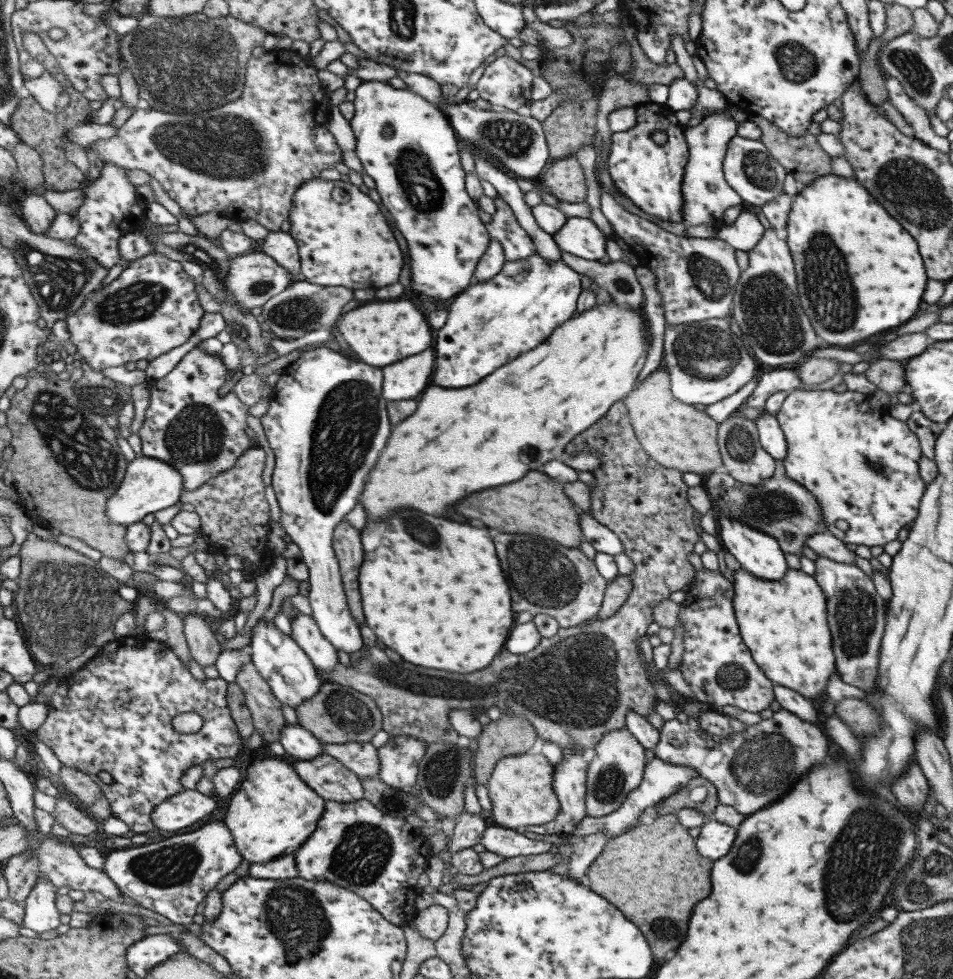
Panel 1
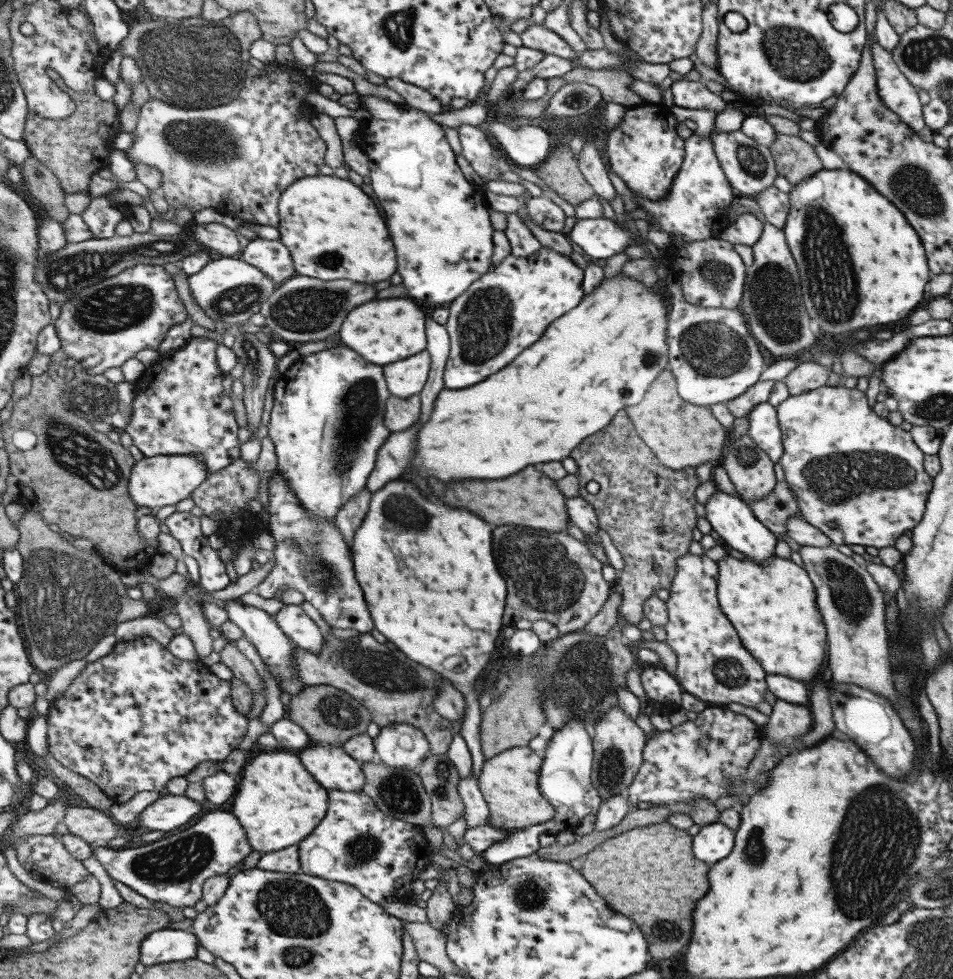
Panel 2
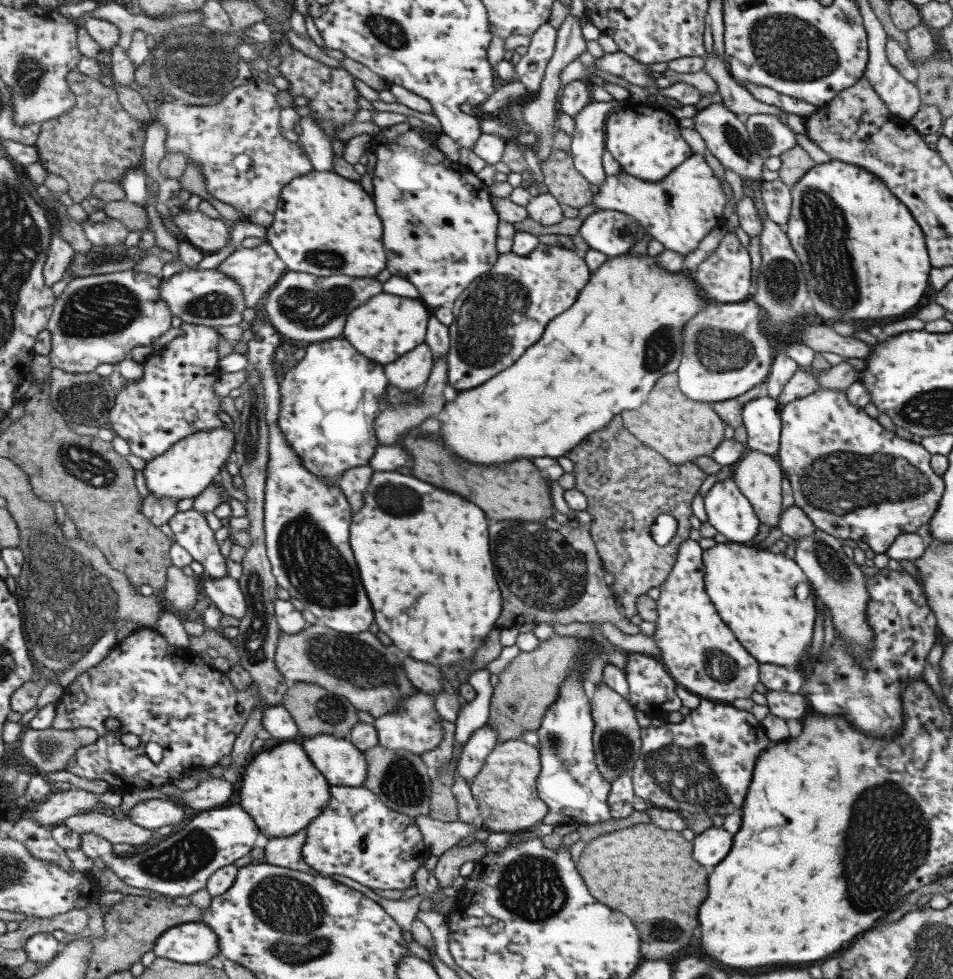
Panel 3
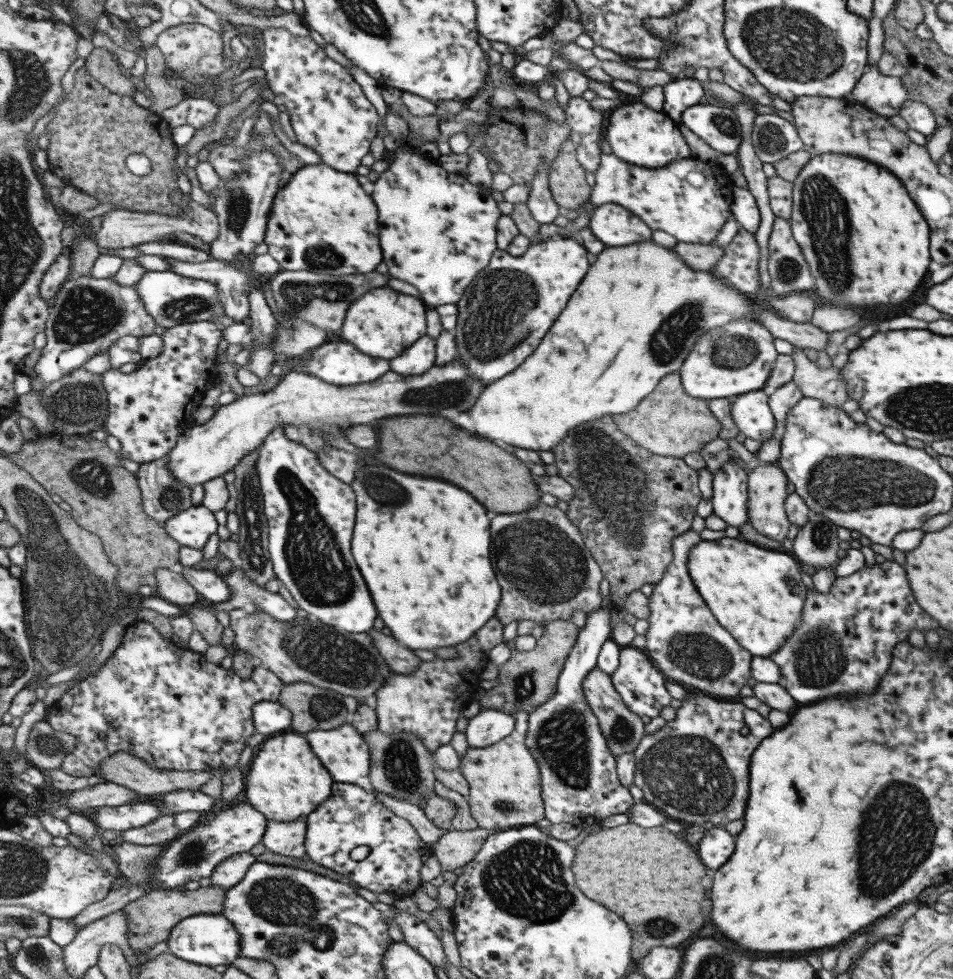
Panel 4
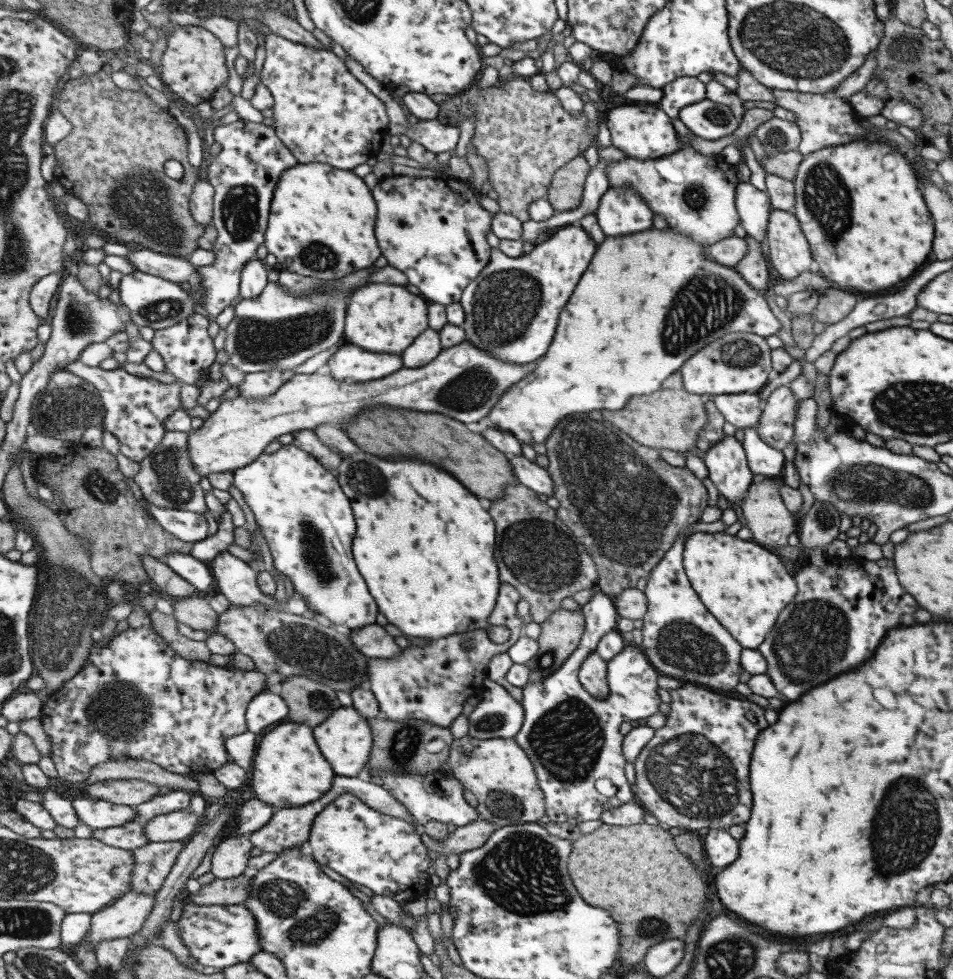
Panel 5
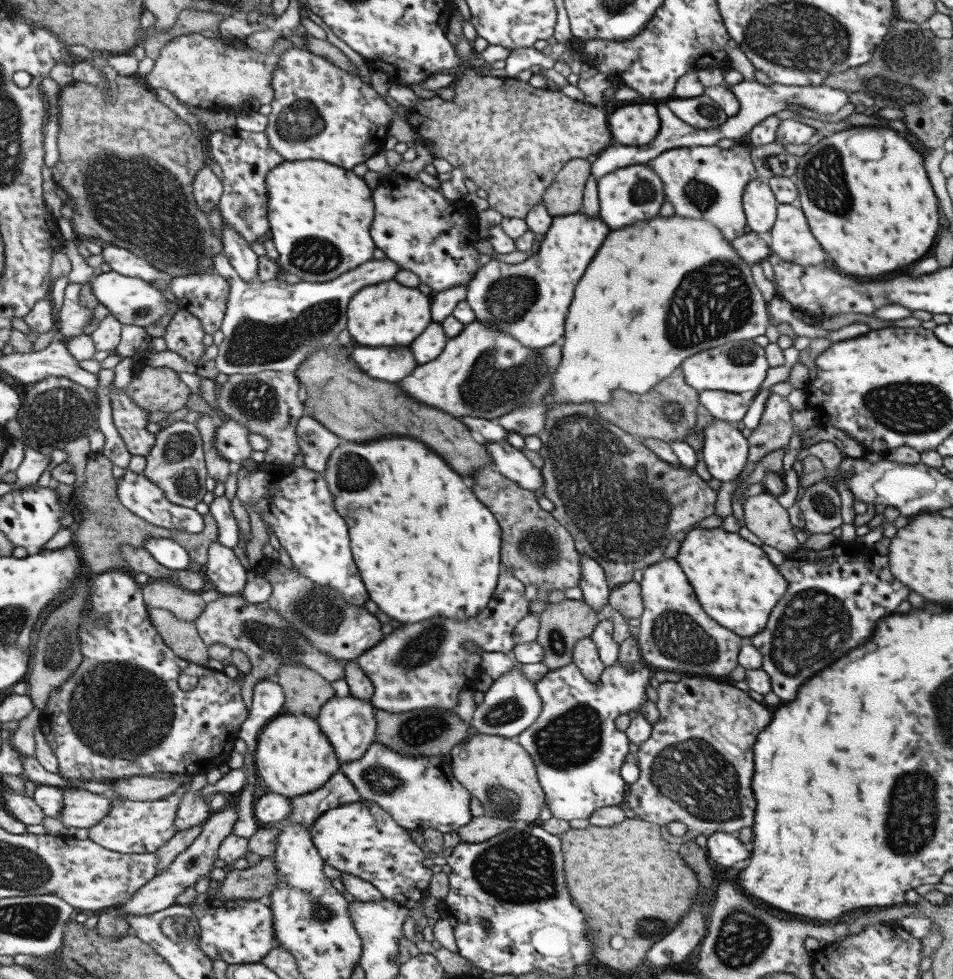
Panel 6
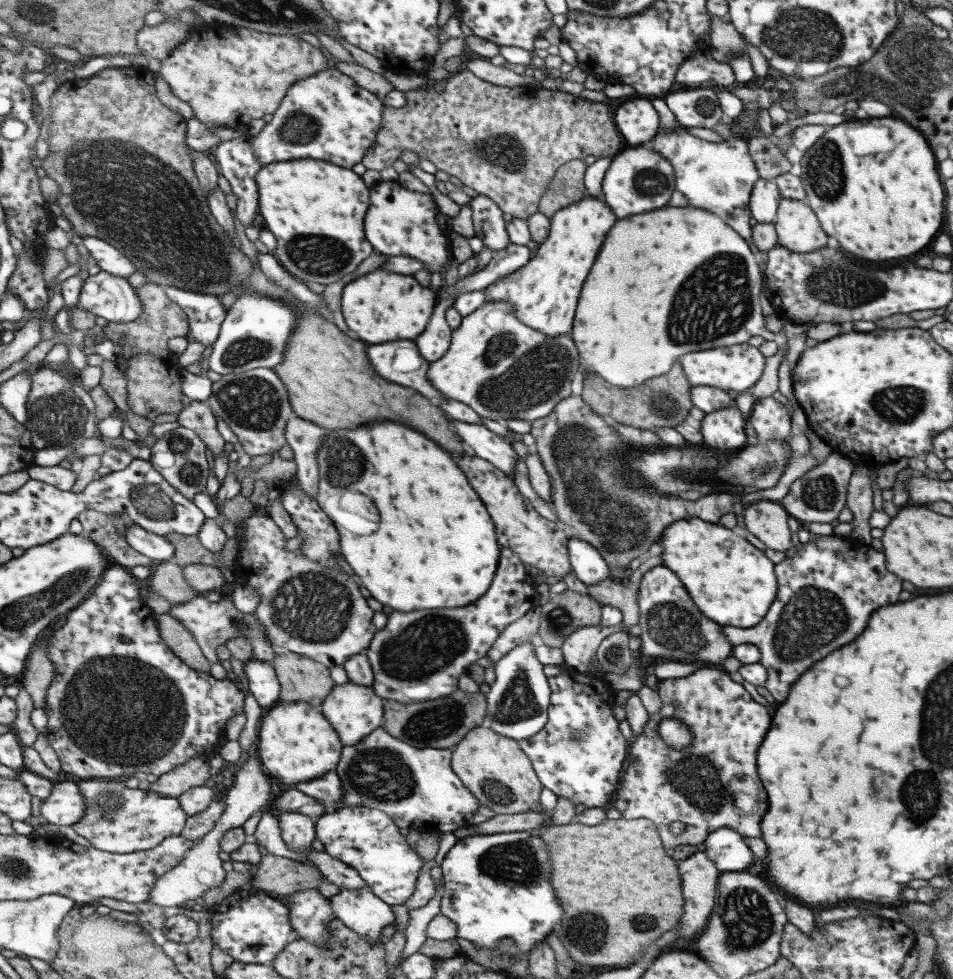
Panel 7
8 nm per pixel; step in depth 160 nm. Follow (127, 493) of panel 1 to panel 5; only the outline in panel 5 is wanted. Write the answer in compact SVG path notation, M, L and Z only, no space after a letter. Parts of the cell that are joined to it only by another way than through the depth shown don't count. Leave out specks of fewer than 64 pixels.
M469 340L440 349L438 355L419 368L401 368L373 382L353 384L335 380L331 375L295 373L271 396L235 397L219 403L199 429L187 432L187 456L200 477L219 472L233 472L256 460L264 448L283 434L317 428L319 424L343 426L360 410L386 406L419 412L433 412L463 425L488 416L499 397L536 367L536 361L515 364L496 359Z

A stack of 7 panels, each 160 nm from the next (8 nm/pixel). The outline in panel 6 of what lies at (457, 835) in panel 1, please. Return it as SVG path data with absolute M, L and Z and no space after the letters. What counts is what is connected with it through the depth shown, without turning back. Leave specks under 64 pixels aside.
M514 660L508 672L490 682L489 688L483 694L483 702L476 705L469 724L481 734L514 739L539 716L541 700L537 696L534 682L522 673L521 665Z

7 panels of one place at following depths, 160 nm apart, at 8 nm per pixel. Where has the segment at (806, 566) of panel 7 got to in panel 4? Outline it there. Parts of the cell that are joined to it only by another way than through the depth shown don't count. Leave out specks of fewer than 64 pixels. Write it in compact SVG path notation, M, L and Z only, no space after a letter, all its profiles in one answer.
M884 561L871 567L864 566L848 576L837 577L826 594L807 589L798 623L768 659L779 667L779 680L776 683L785 689L795 703L807 705L825 696L875 690L889 668L894 644L905 641L911 630L923 633L925 630L935 631L937 627L937 621L916 603L904 568L893 561Z

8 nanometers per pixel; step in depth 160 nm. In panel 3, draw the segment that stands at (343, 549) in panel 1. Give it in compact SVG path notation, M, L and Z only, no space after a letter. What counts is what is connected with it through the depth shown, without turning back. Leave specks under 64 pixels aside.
M367 465L349 468L338 476L338 488L349 503L351 514L357 512L357 509L363 504L363 496L369 486L371 473L372 470Z

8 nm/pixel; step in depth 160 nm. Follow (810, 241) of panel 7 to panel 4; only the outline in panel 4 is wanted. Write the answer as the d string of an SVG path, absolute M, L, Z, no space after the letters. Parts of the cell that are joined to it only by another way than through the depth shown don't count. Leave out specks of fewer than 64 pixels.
M775 218L768 234L768 291L782 297L793 291L812 292L814 280L799 245L794 241L788 220Z

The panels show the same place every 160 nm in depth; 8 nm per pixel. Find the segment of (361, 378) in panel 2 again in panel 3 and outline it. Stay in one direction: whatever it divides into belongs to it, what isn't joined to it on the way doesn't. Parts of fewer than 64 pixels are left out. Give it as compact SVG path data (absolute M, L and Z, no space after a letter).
M325 340L306 346L301 360L283 372L282 376L279 383L281 404L277 428L303 468L319 477L321 482L338 486L338 476L344 470L367 466L378 446L373 433L373 420L383 407L384 388L388 383L383 366L363 358L345 340Z

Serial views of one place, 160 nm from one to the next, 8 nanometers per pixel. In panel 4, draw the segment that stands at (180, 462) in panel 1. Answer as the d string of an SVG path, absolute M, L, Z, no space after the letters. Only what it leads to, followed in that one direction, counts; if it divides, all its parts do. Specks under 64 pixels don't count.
M208 320L184 322L166 328L160 337L161 352L155 358L140 361L133 372L122 373L110 366L100 374L106 391L106 419L103 423L103 430L121 444L119 454L122 457L138 464L159 460L173 449L177 438L193 426L191 415L194 408L200 404L203 393L217 384L215 352L221 339L217 323Z

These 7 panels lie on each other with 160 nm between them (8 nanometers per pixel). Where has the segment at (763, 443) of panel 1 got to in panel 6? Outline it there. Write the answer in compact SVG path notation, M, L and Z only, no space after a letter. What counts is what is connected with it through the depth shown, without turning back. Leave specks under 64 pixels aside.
M699 391L698 404L704 406L713 419L736 424L743 420L747 402L740 395L723 391Z

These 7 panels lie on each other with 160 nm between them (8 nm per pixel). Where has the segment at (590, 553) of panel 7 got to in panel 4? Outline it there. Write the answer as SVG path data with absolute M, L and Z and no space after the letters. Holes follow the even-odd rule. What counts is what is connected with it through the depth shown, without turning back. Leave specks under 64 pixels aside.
M606 605L586 614L585 624L578 629L575 644L557 675L553 696L528 714L522 742L537 763L544 818L550 824L566 822L578 827L600 824L603 818L621 814L635 802L618 779L616 758L609 752L580 683L594 668L600 646L610 638L609 608ZM622 646L618 654L617 668L610 674L610 681L618 692L621 701L625 703L627 710L640 716L648 716L650 719L659 716L661 708L671 702L671 697L665 690L663 683L665 676L652 663L652 660L643 650L630 646Z

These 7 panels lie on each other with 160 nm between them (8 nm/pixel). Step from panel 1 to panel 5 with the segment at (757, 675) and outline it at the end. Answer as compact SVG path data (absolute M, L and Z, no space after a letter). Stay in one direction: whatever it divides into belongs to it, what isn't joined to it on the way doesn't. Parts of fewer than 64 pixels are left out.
M721 519L694 523L685 537L676 537L672 547L650 571L642 591L646 598L646 611L641 619L642 641L638 646L659 674L681 678L716 692L731 690L739 682L739 674L743 671L740 665L742 648L701 604L697 593L691 588L682 568L682 550L685 538L694 532L723 533L725 529Z

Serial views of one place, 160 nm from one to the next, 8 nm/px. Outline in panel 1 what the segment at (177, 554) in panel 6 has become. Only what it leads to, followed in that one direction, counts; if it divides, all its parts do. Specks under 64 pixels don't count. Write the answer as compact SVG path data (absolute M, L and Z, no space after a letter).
M263 618L258 619L252 627L250 643L247 646L250 648L253 666L266 680L274 698L291 710L309 700L323 683L319 680L313 663L299 645L289 635L278 630L272 622L266 623Z

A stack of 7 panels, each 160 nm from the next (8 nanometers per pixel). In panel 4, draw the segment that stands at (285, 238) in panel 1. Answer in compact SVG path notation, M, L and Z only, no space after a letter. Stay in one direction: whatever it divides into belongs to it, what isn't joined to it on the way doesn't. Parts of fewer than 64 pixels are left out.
M269 253L254 255L248 260L245 260L241 265L231 266L225 262L219 262L215 259L207 259L203 262L190 263L187 261L175 260L164 256L164 259L169 262L169 272L194 278L195 280L204 280L214 284L223 295L224 316L232 318L233 322L242 322L248 316L248 292L250 286L255 282L263 282L265 285L277 271L281 270L278 262L269 256Z

